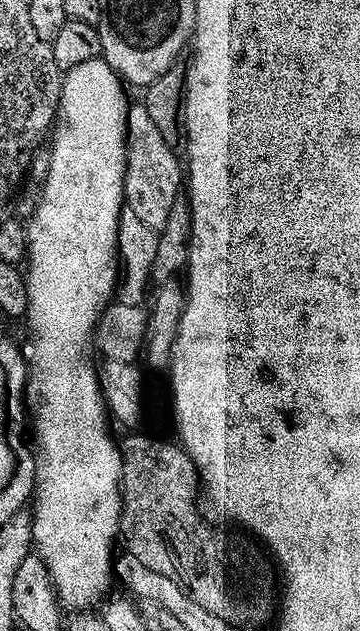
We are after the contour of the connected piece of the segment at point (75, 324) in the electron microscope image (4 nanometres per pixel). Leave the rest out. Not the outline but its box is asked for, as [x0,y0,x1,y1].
[23,57,131,609]

